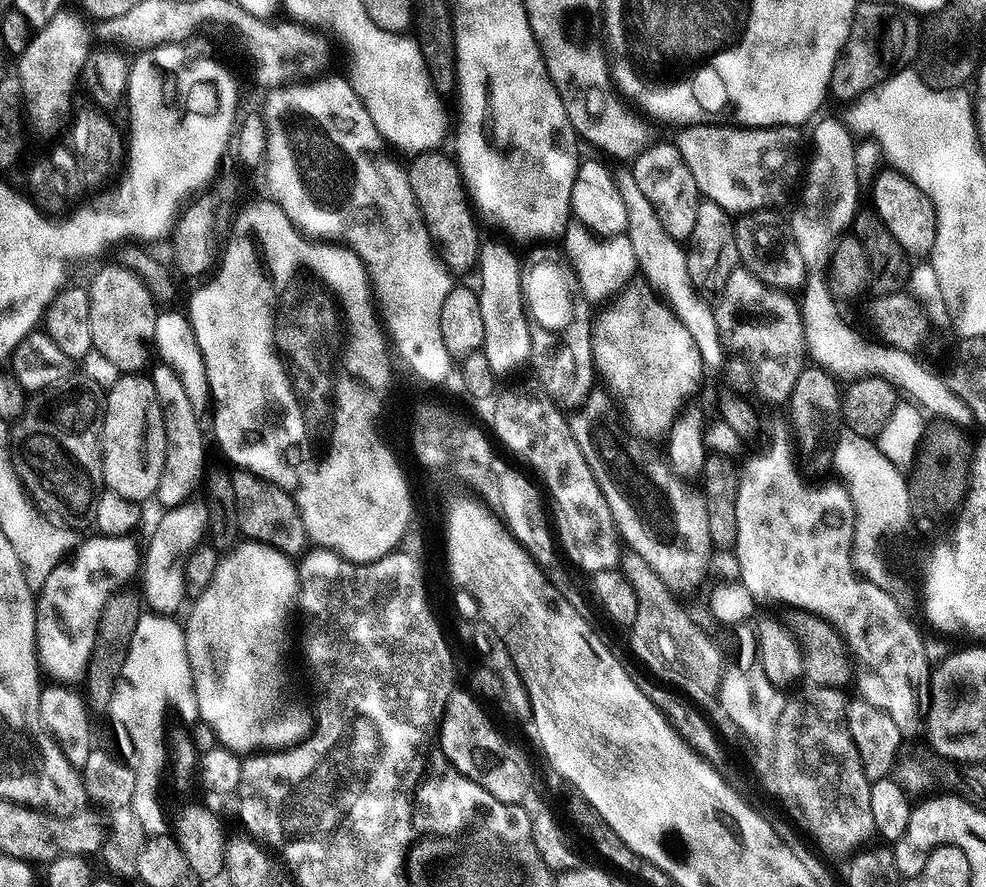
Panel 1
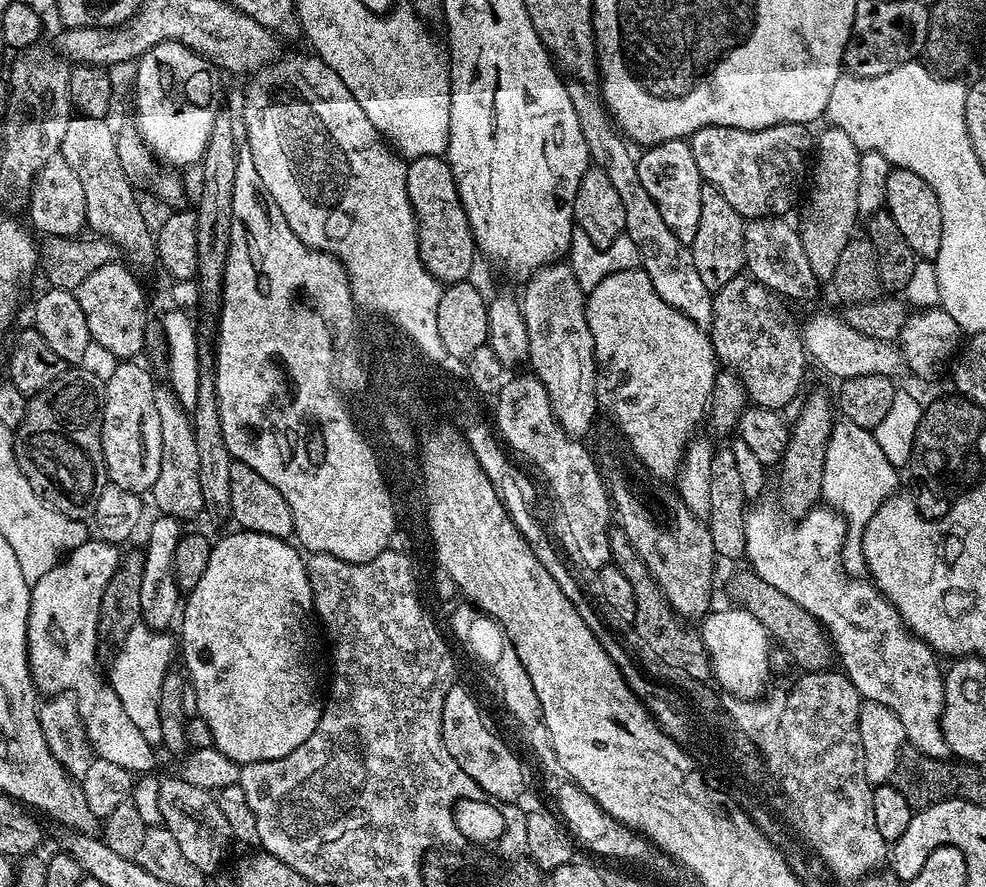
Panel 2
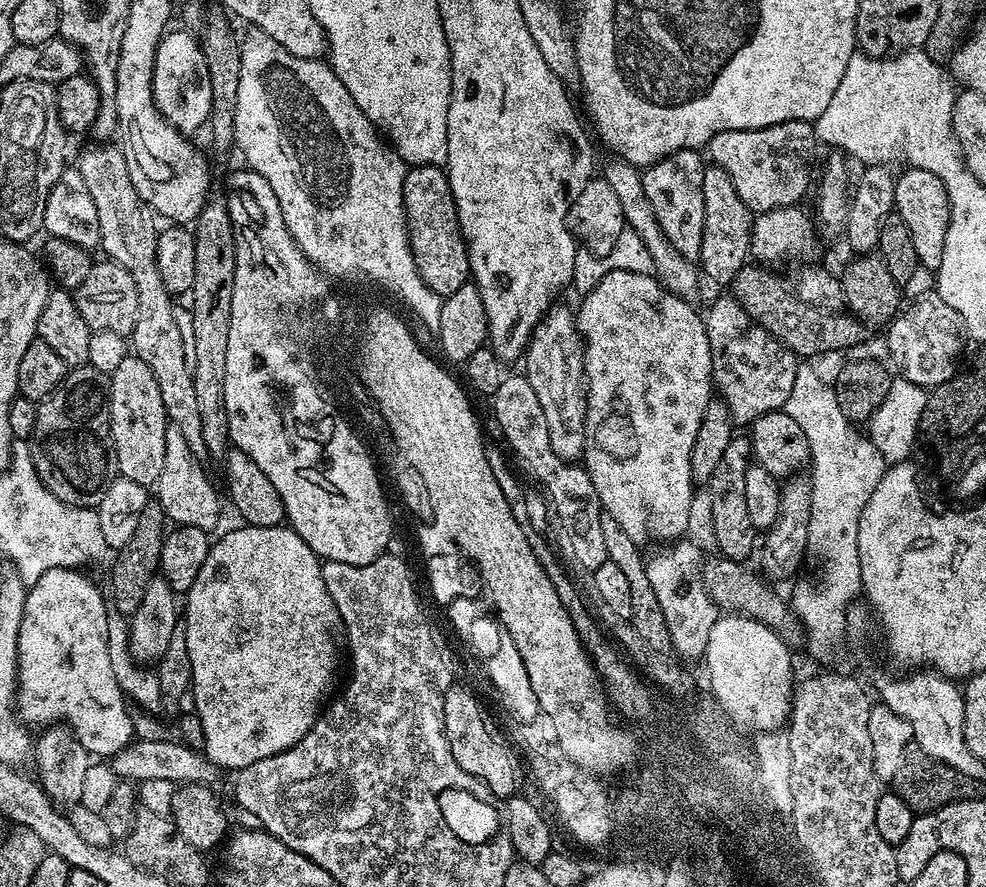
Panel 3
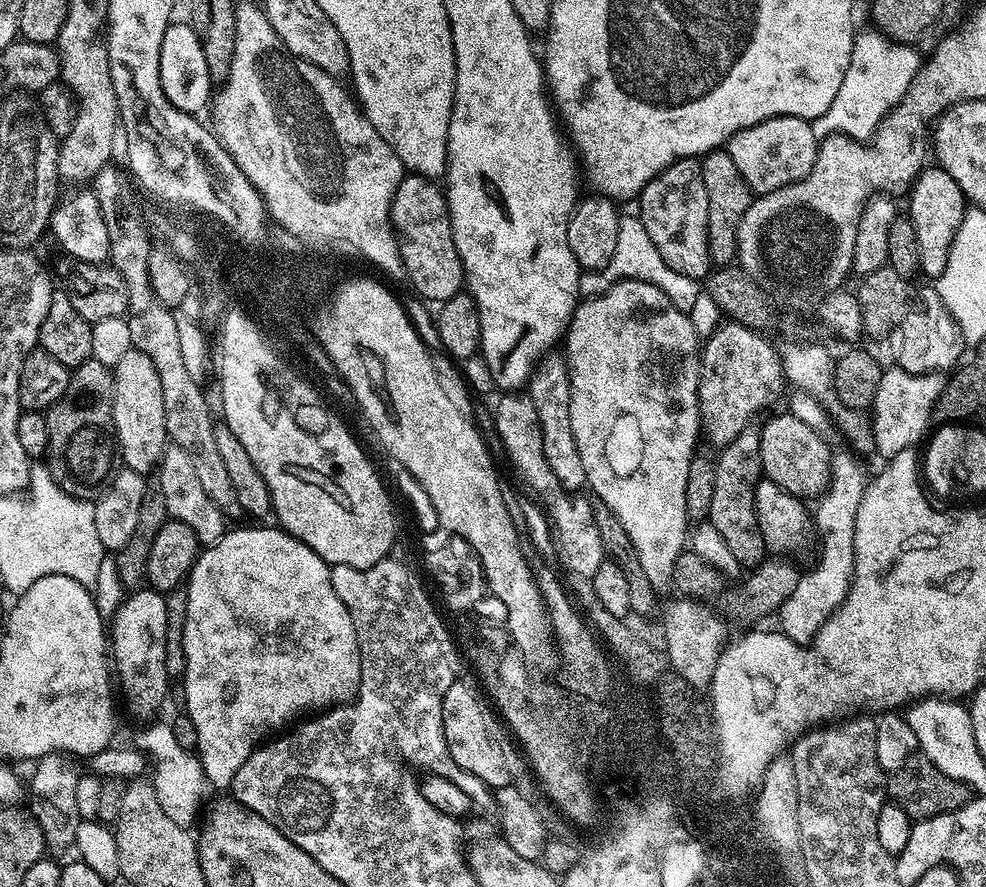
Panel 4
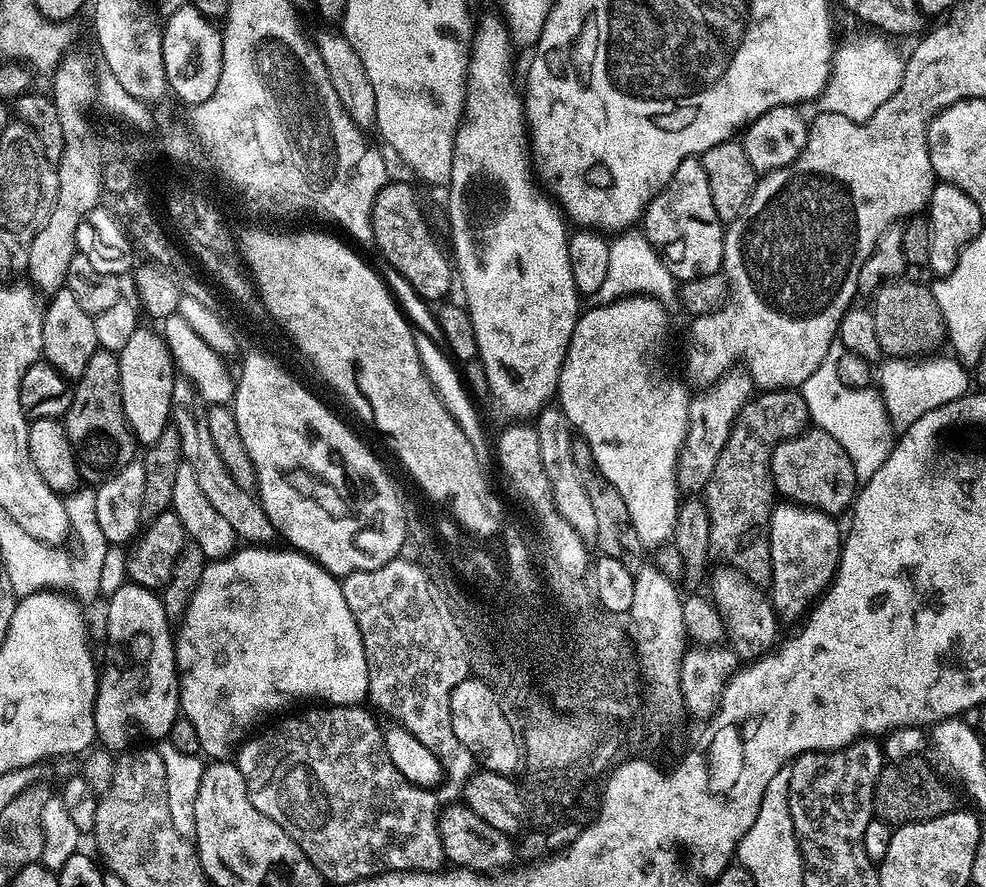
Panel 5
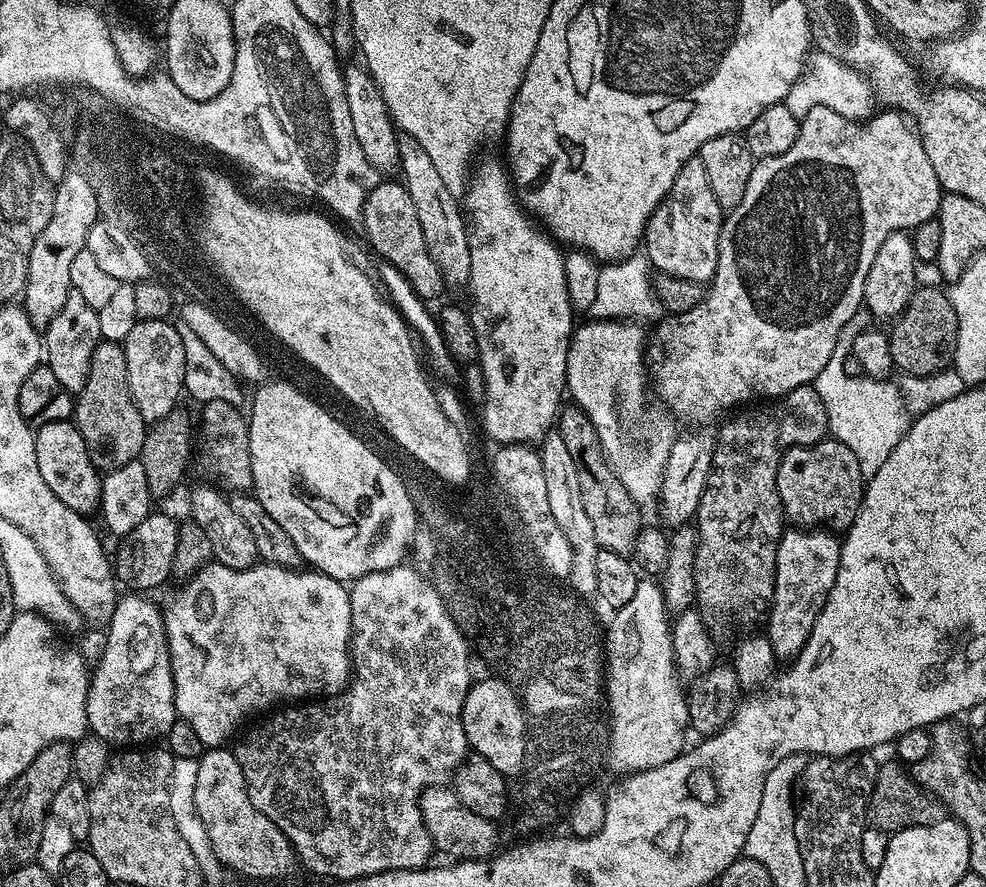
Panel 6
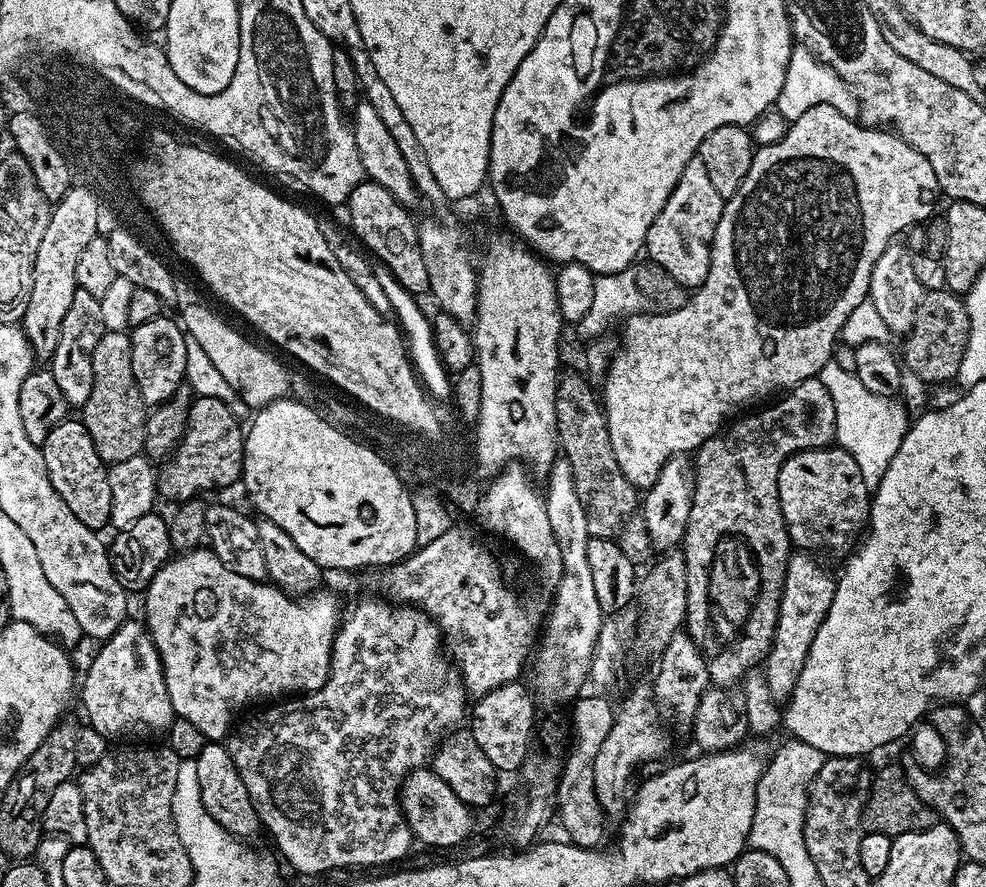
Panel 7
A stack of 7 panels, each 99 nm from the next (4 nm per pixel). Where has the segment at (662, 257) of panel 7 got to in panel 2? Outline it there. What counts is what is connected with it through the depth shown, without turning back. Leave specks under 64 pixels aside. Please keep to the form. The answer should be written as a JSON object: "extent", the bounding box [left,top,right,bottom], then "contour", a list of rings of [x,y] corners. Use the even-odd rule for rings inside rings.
{"extent":[636,139,706,246],"contour":[[[687,139],[667,140],[645,148],[648,149],[639,153],[636,161],[638,182],[642,182],[646,194],[654,198],[662,222],[670,226],[670,234],[674,234],[678,242],[690,246],[694,234],[698,234],[698,218],[702,218],[702,186],[706,183],[698,170],[698,162],[694,162],[691,143]]]}

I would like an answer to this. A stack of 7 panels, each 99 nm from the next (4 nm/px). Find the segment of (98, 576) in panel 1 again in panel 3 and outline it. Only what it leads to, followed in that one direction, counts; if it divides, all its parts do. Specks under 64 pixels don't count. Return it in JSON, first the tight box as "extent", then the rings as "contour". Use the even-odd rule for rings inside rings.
{"extent":[15,568,133,758],"contour":[[[74,568],[50,570],[27,589],[21,628],[17,634],[15,707],[25,725],[59,725],[63,722],[87,752],[96,758],[111,758],[133,743],[132,716],[124,716],[126,697],[116,687],[114,670],[108,667],[110,621],[100,612],[100,592]]]}

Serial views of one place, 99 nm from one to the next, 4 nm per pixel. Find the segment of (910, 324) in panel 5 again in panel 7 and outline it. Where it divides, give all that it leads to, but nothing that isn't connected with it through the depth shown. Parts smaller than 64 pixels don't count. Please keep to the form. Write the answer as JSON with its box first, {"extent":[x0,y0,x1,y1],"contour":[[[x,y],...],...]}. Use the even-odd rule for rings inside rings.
{"extent":[903,291,970,386],"contour":[[[925,291],[918,306],[918,314],[914,318],[914,326],[903,337],[903,367],[929,386],[956,380],[958,366],[962,366],[962,354],[966,354],[966,342],[970,330],[968,311],[963,299],[955,292],[939,291]]]}

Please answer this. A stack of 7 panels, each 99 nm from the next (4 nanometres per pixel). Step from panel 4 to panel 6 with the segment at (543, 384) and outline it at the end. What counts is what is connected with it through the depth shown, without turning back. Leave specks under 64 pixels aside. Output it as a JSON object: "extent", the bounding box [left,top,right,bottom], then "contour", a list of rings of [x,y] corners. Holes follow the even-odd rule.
{"extent":[538,430,602,598],"contour":[[[558,430],[544,433],[538,444],[538,451],[542,458],[542,474],[546,474],[546,499],[550,502],[550,514],[554,514],[554,522],[558,522],[558,528],[566,534],[572,550],[571,591],[580,598],[588,595],[591,597],[598,582],[594,562],[598,562],[598,554],[602,549],[598,538],[594,538],[594,526],[582,506],[582,490],[578,487],[578,473],[572,455]]]}

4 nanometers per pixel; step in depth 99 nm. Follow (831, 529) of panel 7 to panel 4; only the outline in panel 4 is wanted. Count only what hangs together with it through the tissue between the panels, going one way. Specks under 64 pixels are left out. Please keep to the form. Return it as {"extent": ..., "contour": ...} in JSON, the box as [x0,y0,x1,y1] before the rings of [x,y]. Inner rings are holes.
{"extent":[760,414,834,502],"contour":[[[791,414],[770,417],[760,428],[760,467],[763,475],[805,502],[811,501],[811,496],[823,496],[831,482],[834,452],[828,449],[827,442],[819,435],[821,433],[802,422],[802,418]]]}

